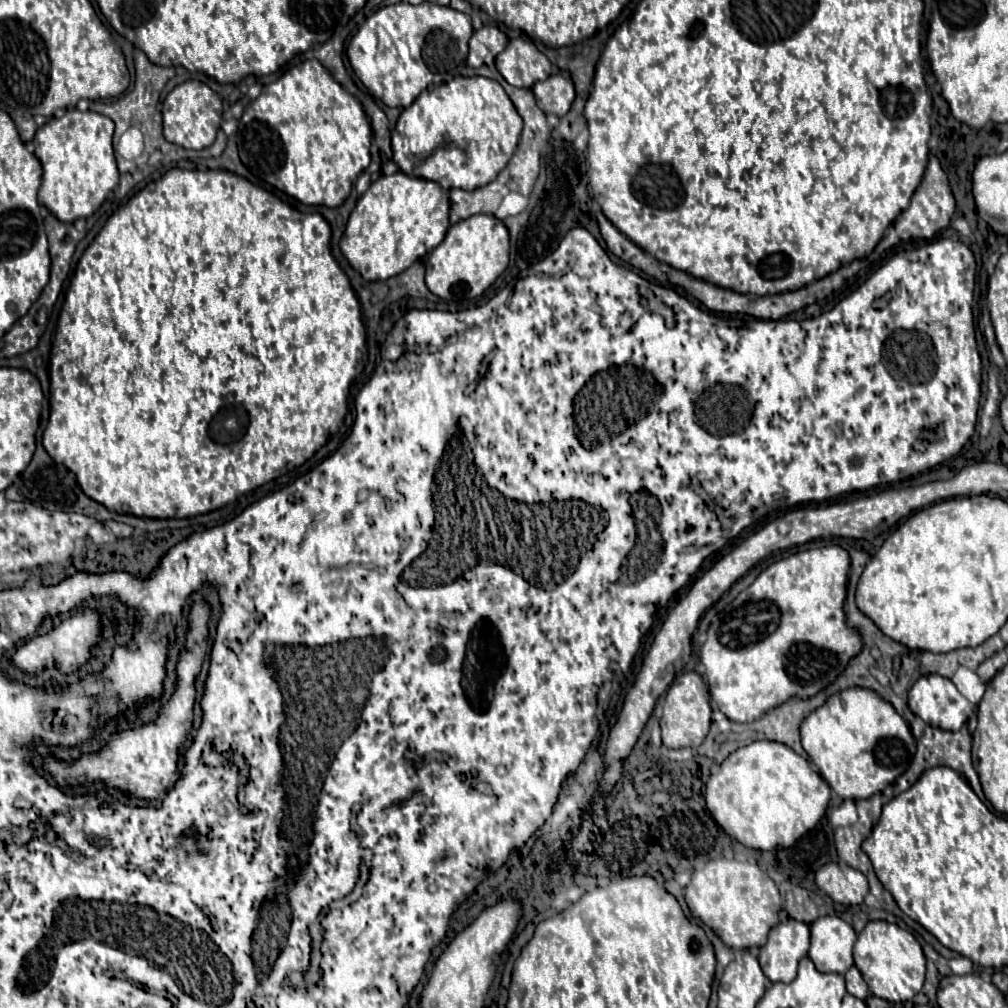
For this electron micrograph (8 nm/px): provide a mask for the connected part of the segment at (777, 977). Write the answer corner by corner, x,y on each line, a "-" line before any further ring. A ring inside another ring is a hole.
786,920
768,934
768,942
760,948
758,962
772,982
792,982
798,962
808,954
810,928
798,920

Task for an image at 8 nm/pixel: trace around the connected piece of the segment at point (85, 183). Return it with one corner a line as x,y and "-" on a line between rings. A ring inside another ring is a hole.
68,110
60,118
36,130
34,154
40,160
44,174
38,190
38,202
44,204
60,222
72,224
78,218
94,214
108,192
118,186
118,166
112,148
114,122
98,112

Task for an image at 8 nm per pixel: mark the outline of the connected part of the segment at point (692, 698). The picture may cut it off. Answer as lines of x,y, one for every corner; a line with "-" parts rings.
686,672
678,676
666,694
664,714
660,718
662,742
666,748
686,748
686,746
700,746
710,730
710,694
708,686
696,672

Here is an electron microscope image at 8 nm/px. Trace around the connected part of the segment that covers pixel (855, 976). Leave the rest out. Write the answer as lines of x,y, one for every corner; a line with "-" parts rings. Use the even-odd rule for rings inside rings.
852,966
852,968
846,972
844,978
846,978
846,988
848,988
848,992
850,992
852,996
860,998
860,1000
866,1000
866,996
868,996
868,986
866,986
862,974
858,972
858,968

